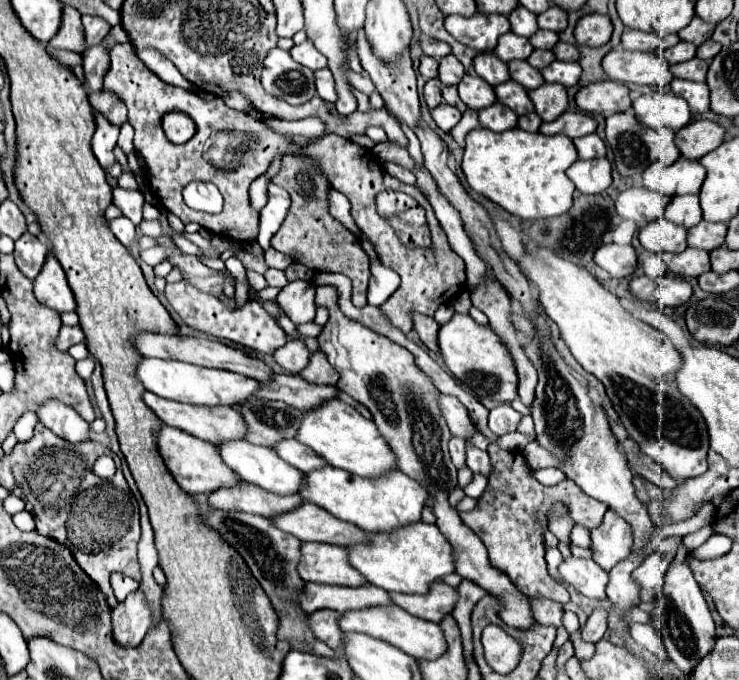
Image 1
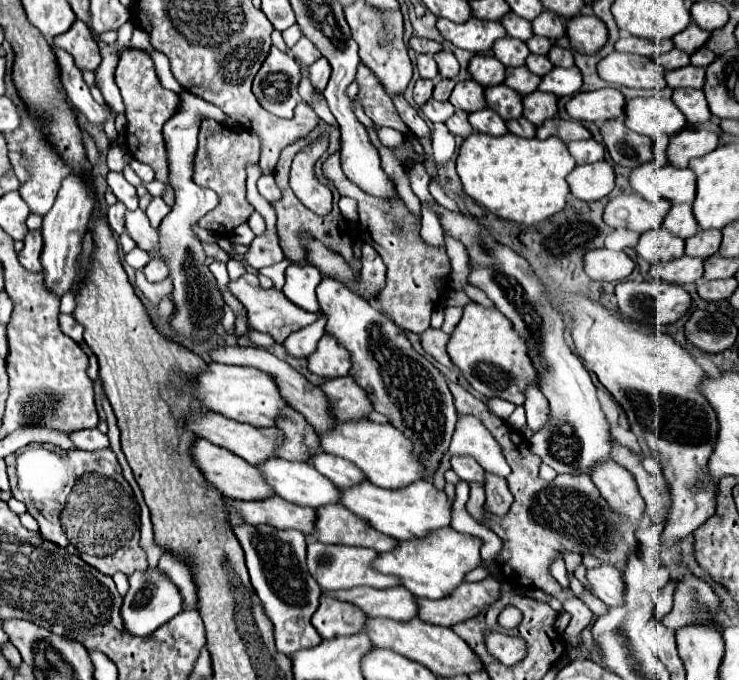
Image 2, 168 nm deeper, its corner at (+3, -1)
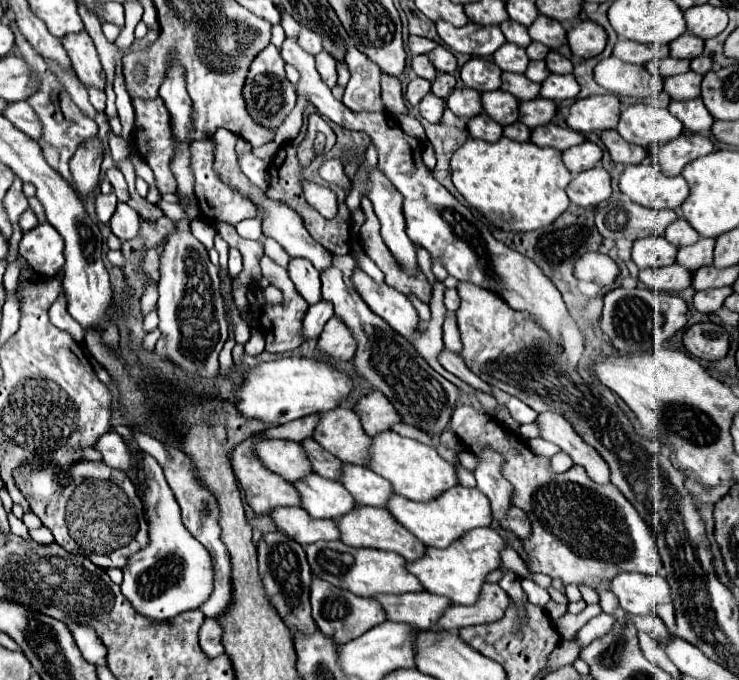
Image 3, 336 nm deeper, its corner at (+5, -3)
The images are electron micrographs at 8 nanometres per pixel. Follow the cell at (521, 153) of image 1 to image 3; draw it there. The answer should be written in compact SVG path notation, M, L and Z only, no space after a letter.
M470 137L454 151L450 169L452 183L466 203L502 231L534 231L546 227L570 205L566 187L572 175L562 163L562 153L550 147L540 149L530 141L518 143L502 137L496 143L486 143Z

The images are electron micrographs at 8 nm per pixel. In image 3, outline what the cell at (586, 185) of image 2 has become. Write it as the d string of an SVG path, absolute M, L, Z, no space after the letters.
M602 167L582 171L570 181L566 193L568 193L570 201L578 207L598 205L598 203L606 201L612 195L610 175Z

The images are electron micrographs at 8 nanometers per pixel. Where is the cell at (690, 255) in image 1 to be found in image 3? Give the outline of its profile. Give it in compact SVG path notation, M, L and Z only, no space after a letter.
M678 263L670 267L660 267L660 269L654 269L654 267L642 269L638 273L638 279L646 287L662 293L678 293L692 285L692 273L686 267L680 267Z

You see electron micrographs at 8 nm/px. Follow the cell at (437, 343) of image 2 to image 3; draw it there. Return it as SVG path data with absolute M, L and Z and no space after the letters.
M444 349L444 351L438 355L438 361L440 361L440 365L442 365L446 371L458 375L458 379L462 379L464 383L468 383L468 385L474 387L476 391L494 395L494 387L490 387L486 381L482 381L478 375L474 375L474 373L466 367L466 363L464 363L464 359L462 359L460 355Z

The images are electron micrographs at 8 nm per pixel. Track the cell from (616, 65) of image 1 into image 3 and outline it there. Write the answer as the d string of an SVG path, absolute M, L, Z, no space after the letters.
M618 57L602 59L594 67L594 79L608 93L626 97L656 97L664 89L664 79L650 75L642 65L628 65Z

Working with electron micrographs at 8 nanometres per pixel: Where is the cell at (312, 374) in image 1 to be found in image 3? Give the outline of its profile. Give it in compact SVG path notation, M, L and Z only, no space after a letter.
M336 315L326 323L320 339L318 349L322 349L326 355L330 355L336 361L348 361L356 353L356 339L352 331L342 323Z

